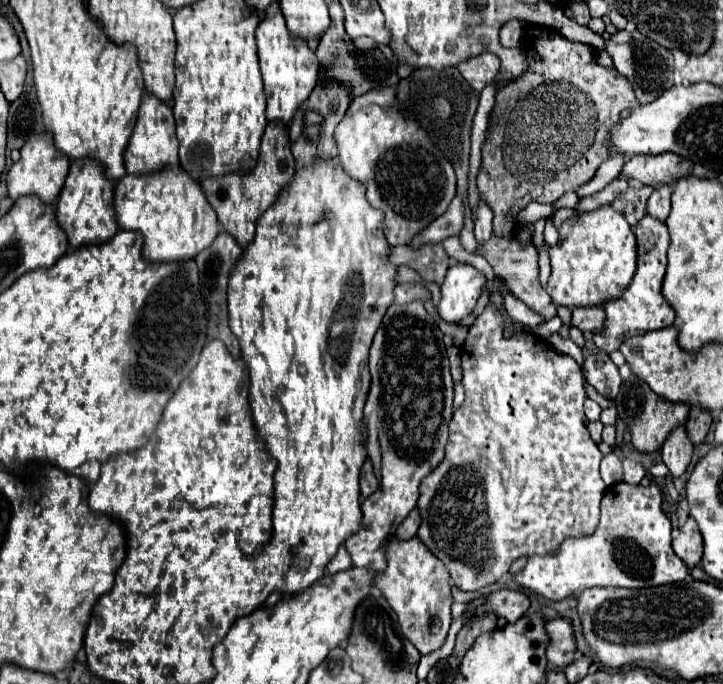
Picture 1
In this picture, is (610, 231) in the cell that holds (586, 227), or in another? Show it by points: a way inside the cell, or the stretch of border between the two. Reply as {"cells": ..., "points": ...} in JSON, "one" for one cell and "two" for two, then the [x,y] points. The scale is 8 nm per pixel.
{"cells":"one","points":[[598,230]]}

